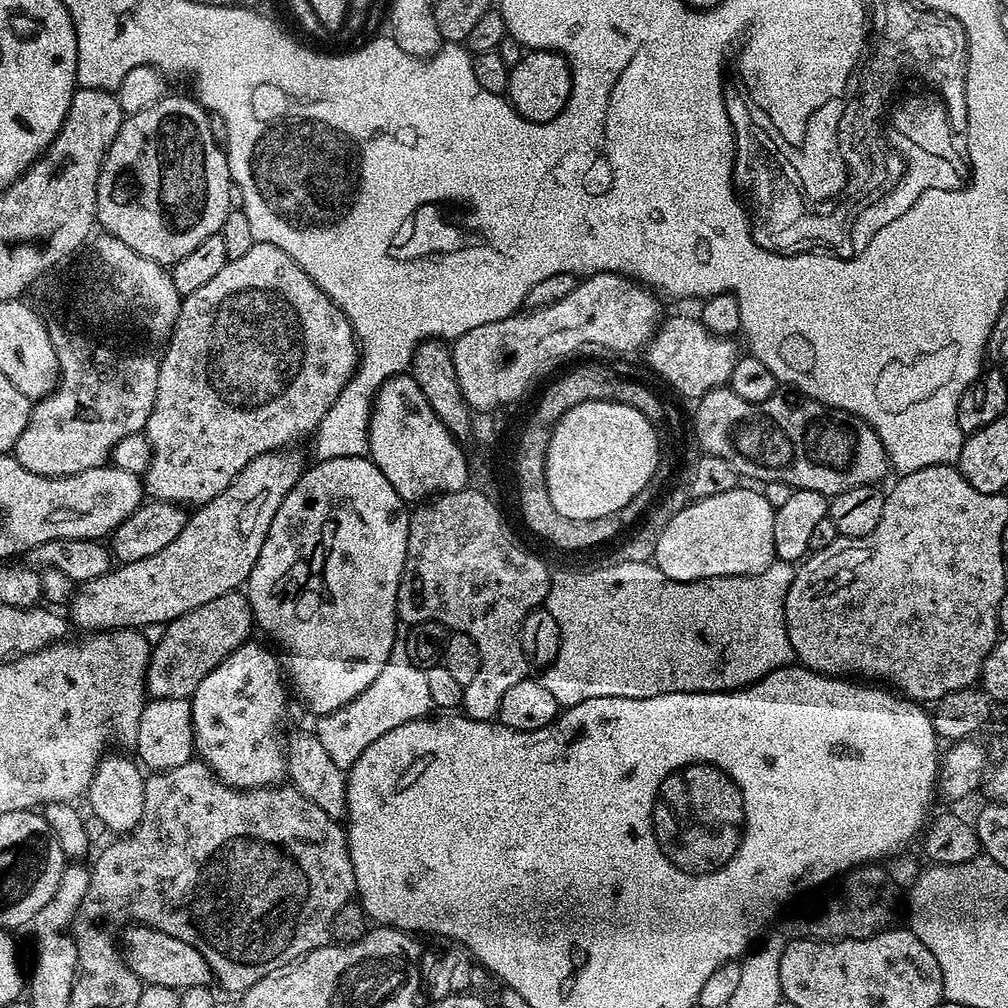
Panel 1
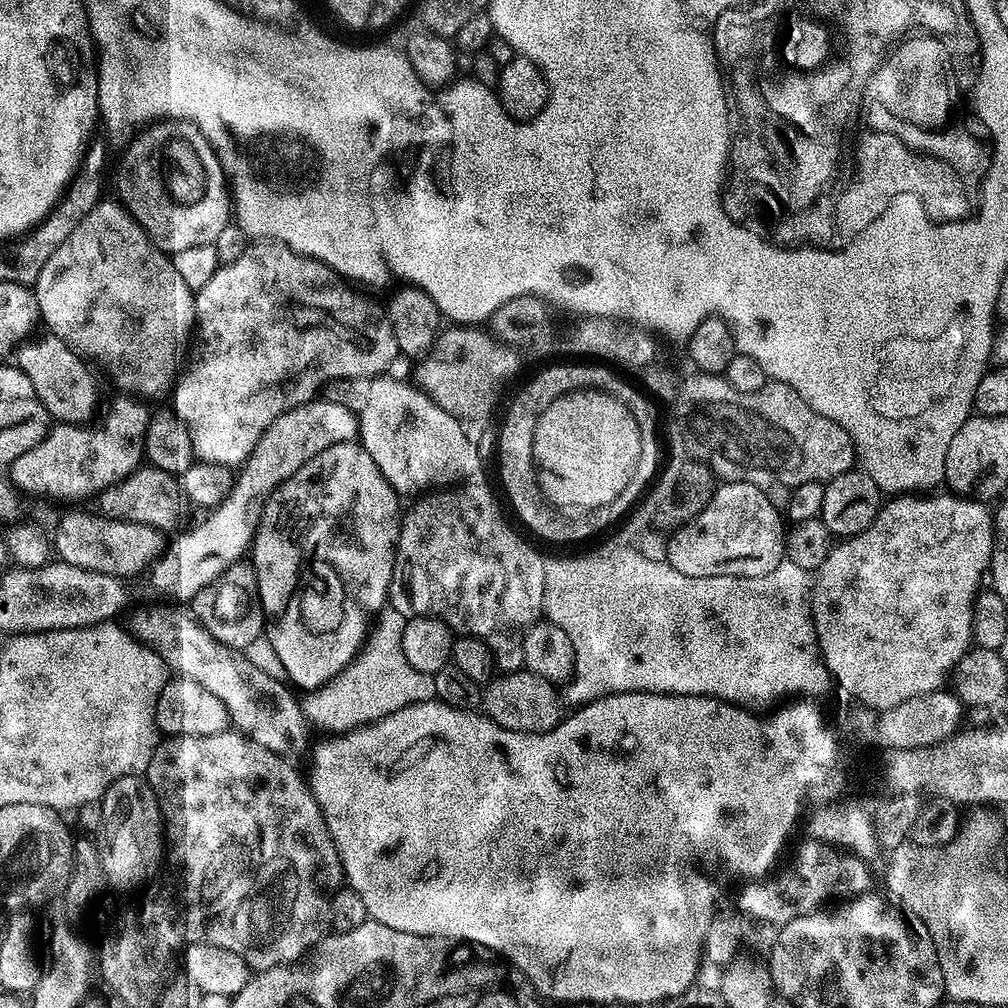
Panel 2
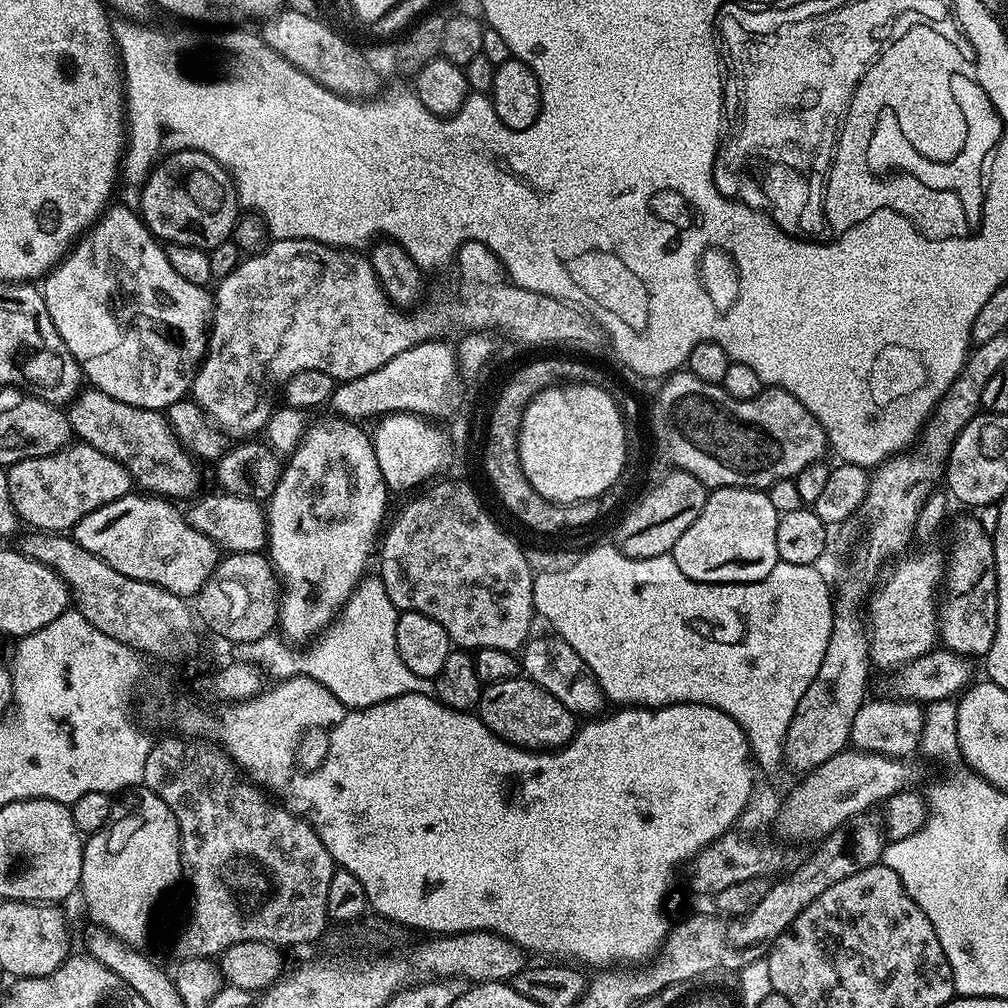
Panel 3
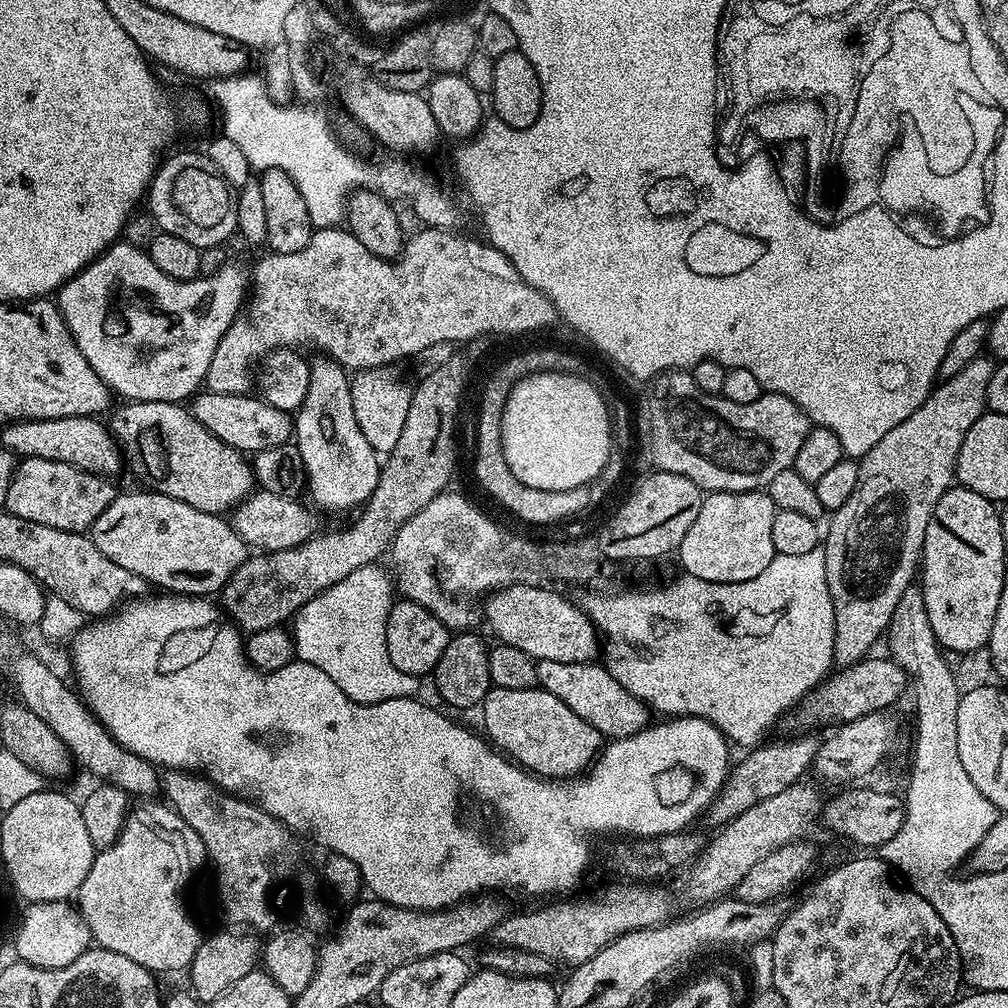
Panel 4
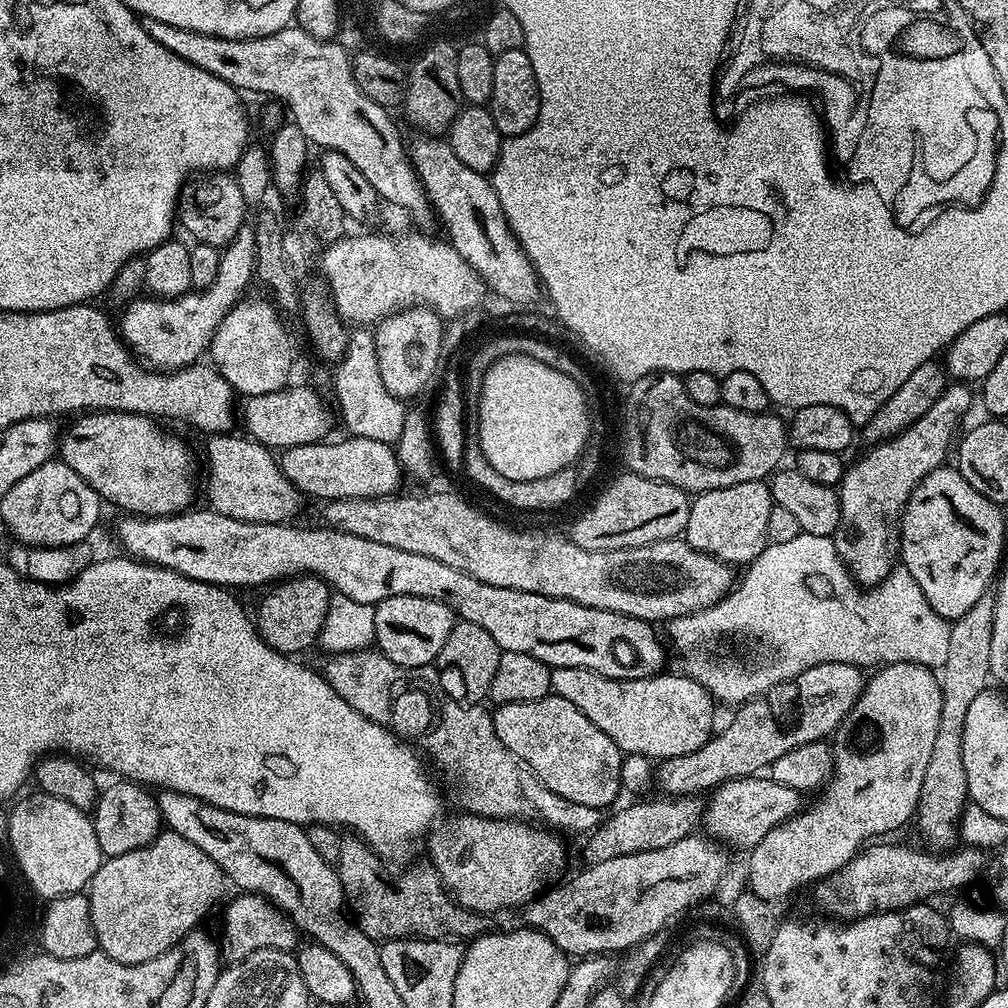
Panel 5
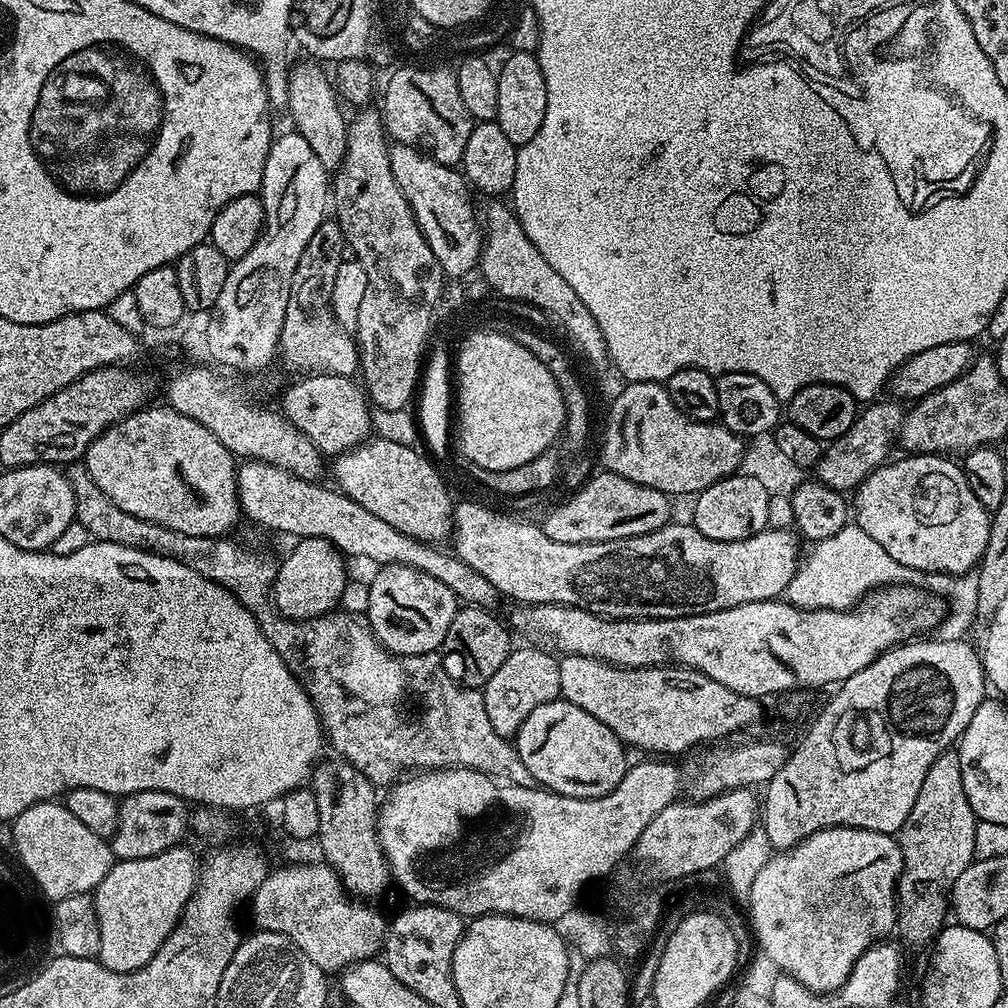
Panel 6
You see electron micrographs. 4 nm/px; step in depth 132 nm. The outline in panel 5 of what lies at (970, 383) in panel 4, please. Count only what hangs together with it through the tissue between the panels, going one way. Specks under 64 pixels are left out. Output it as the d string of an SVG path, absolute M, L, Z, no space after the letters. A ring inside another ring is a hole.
M964 382L949 383L938 402L934 402L918 422L889 440L873 443L861 460L847 465L838 485L842 518L834 537L835 555L857 585L875 586L897 567L904 507L922 478L941 467L947 456L949 459L950 449L958 436L956 427L972 408L972 392L968 388L971 387Z

